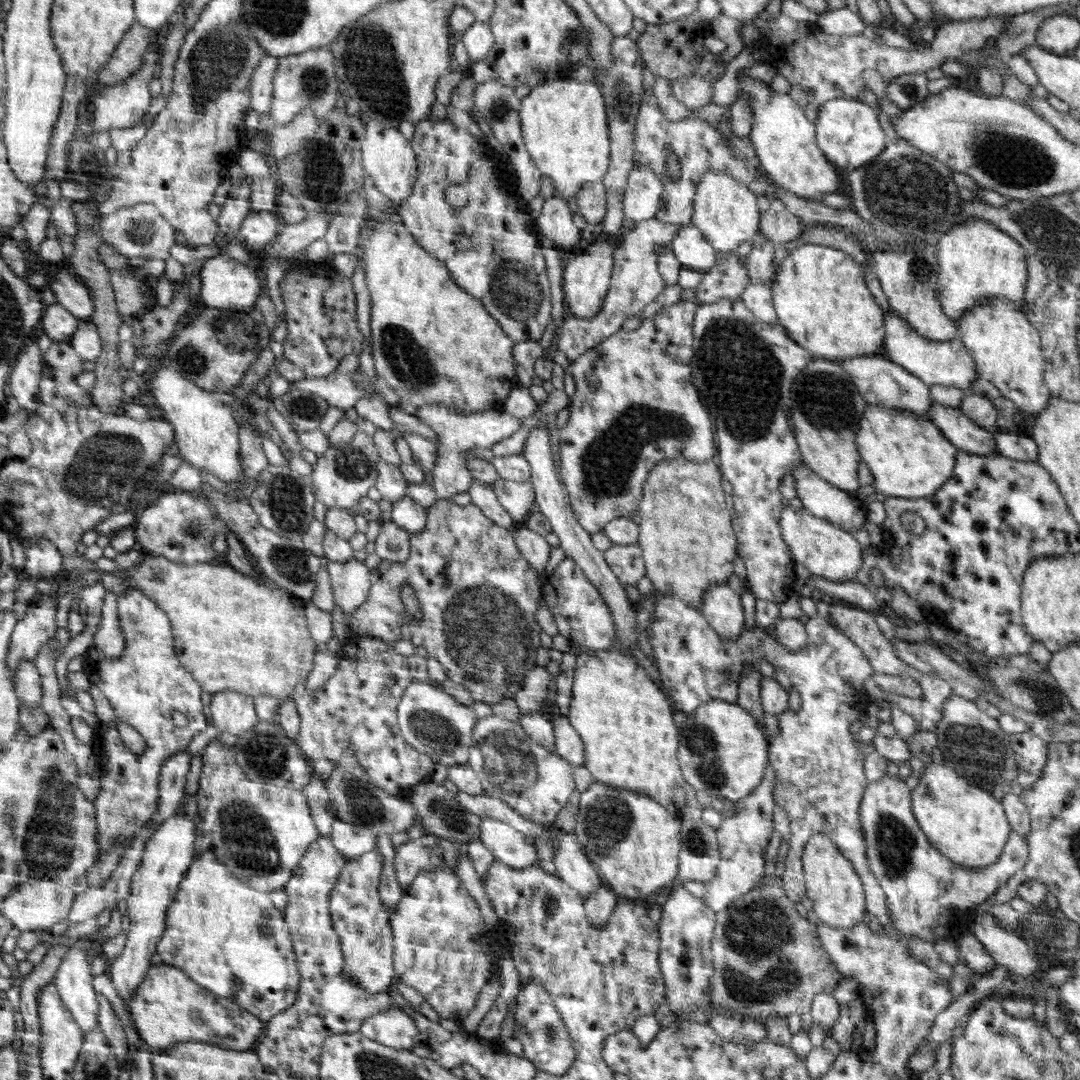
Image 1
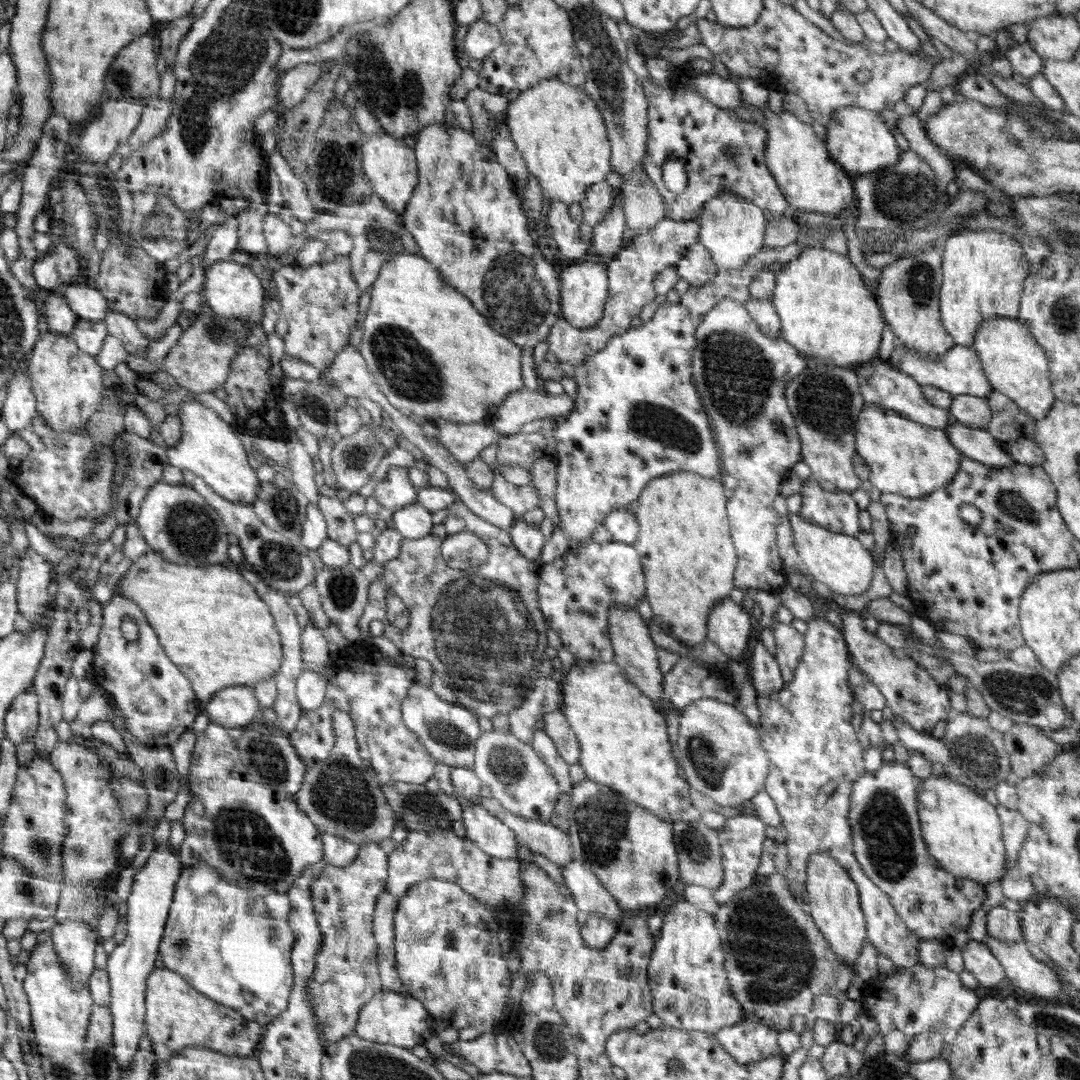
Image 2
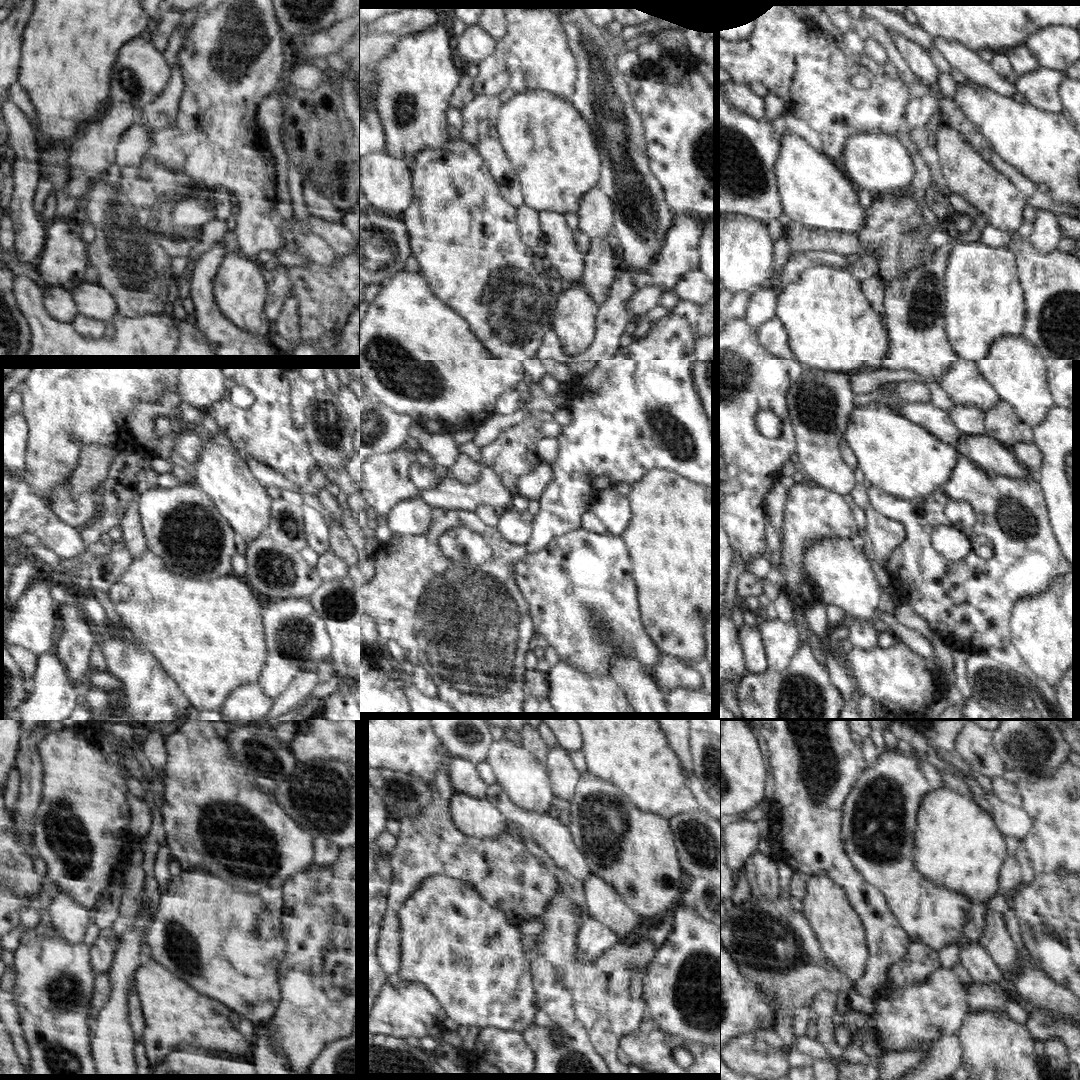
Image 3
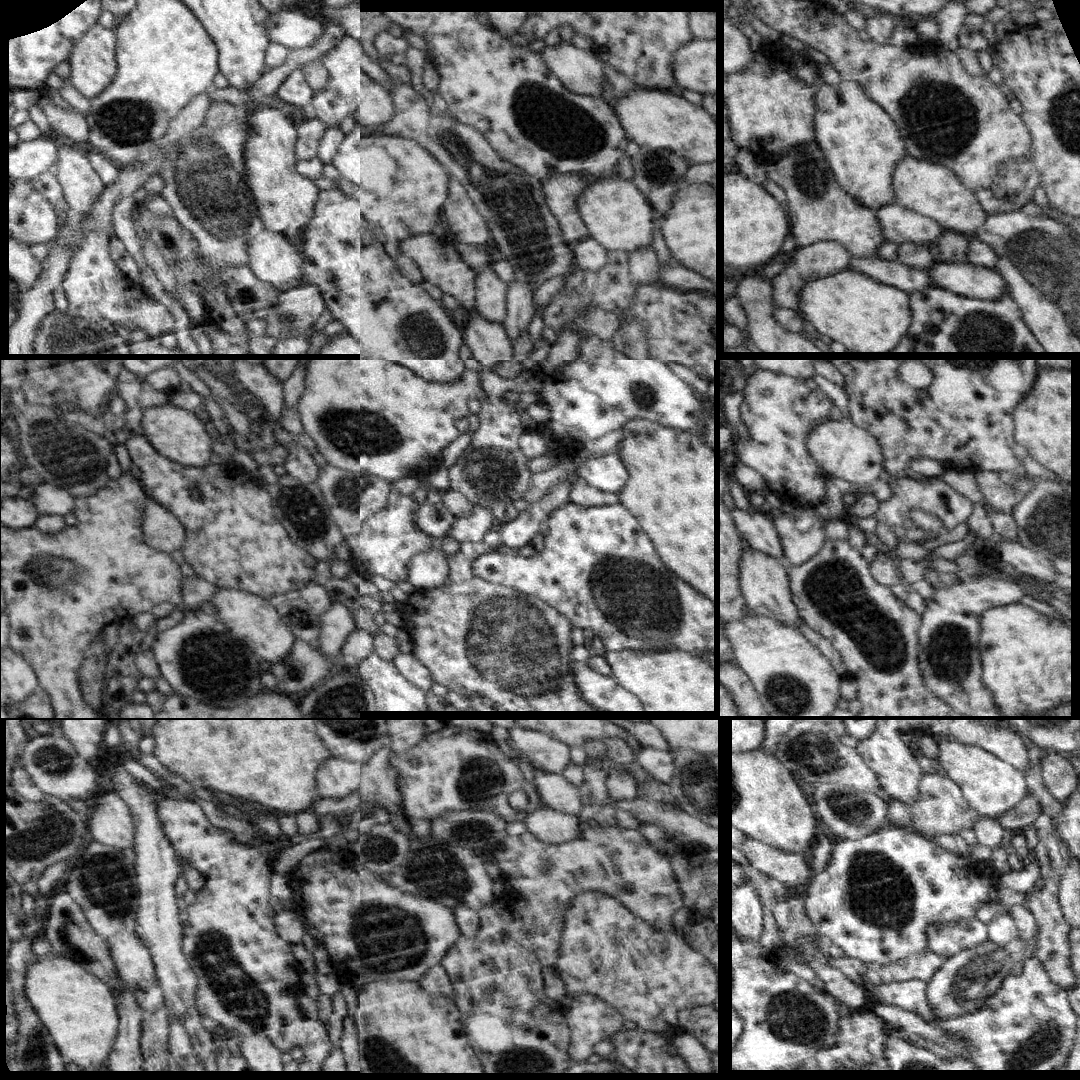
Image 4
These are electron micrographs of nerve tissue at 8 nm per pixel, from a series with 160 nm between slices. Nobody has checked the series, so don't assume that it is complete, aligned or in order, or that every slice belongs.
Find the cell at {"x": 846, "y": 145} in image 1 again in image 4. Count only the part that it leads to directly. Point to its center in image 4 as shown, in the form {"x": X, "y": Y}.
{"x": 710, "y": 66}

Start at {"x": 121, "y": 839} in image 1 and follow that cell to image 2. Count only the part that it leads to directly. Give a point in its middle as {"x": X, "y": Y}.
{"x": 158, "y": 705}

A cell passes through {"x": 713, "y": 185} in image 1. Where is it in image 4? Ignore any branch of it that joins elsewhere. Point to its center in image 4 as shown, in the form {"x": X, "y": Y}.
{"x": 614, "y": 211}

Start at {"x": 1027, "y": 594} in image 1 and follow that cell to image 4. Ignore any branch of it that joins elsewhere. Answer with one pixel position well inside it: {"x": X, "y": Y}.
{"x": 1063, "y": 413}

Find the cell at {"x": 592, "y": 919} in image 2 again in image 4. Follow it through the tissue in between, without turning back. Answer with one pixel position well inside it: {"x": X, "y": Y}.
{"x": 744, "y": 911}

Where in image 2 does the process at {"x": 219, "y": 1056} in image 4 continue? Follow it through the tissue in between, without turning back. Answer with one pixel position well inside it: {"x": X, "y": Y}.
{"x": 60, "y": 1015}

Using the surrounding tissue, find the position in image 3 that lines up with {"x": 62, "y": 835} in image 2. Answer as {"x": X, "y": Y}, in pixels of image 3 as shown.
{"x": 57, "y": 829}

